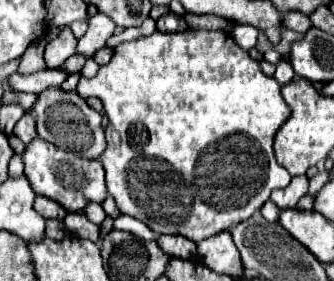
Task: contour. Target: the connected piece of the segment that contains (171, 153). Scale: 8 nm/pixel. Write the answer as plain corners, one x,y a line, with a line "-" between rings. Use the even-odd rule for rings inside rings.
182,30
182,32
154,32
152,36
134,40
134,42
124,42
114,48
114,56
110,64
102,66
100,72
94,78
80,78
76,92
82,98
96,97
102,100
104,110
108,114
108,132
106,132
106,150
102,154
102,166
106,170
106,186
108,194
116,200
118,208
122,214
134,216
142,222
146,222
148,228
152,228
158,234
180,234
192,242
202,242
218,232
226,232
232,226
240,224
242,220
248,220
256,210
262,208
262,204
268,200
270,192
276,188
286,188
290,184
290,174
286,168
278,166
274,158
274,136
280,130
280,126
290,118
290,108
284,102
280,94
280,84
266,76
260,70
260,64
250,58
250,54
240,48
232,34
224,30

